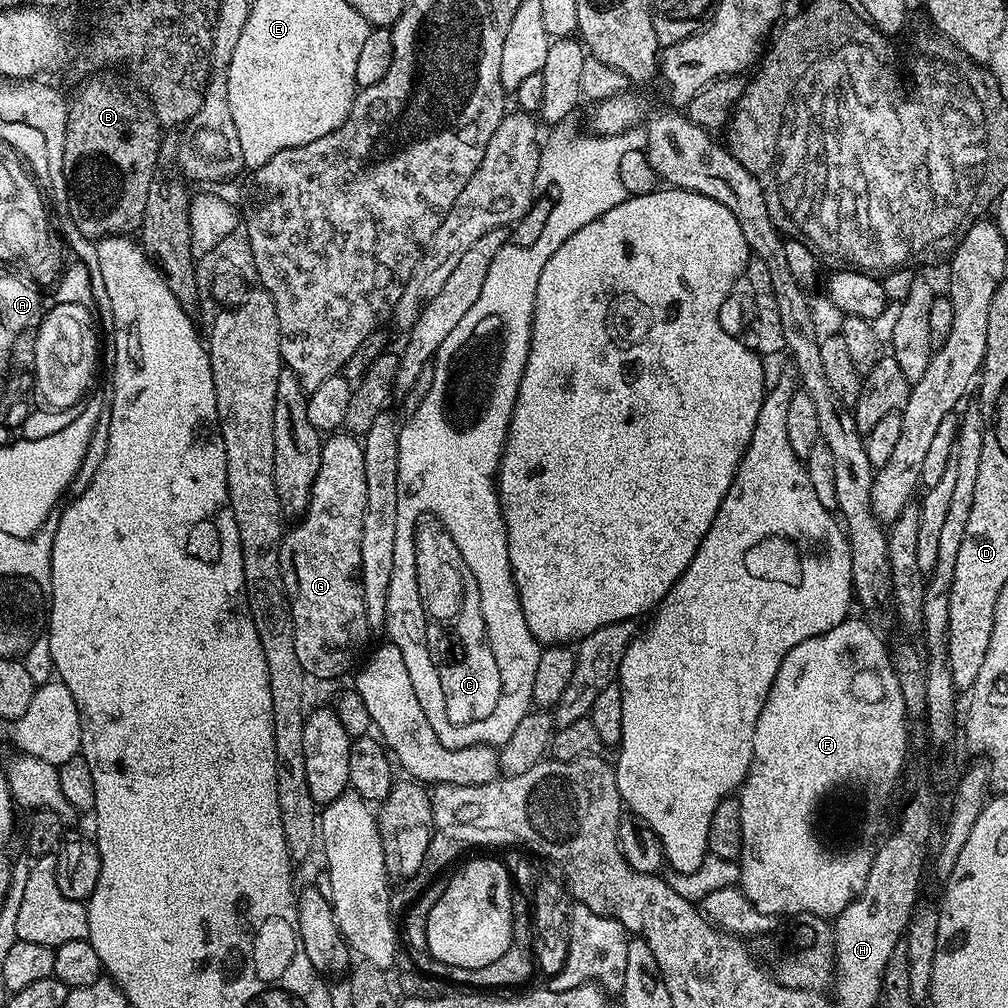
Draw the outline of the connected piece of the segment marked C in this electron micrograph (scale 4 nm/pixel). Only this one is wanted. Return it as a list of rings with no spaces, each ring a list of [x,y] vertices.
[[[468,650],[468,652],[446,652],[446,662],[434,662],[436,680],[442,692],[442,708],[446,714],[446,720],[452,724],[452,728],[461,726],[471,727],[472,724],[483,723],[491,715],[495,715],[498,701],[503,695],[503,675],[499,673],[500,663],[496,656],[492,656],[492,650]]]

